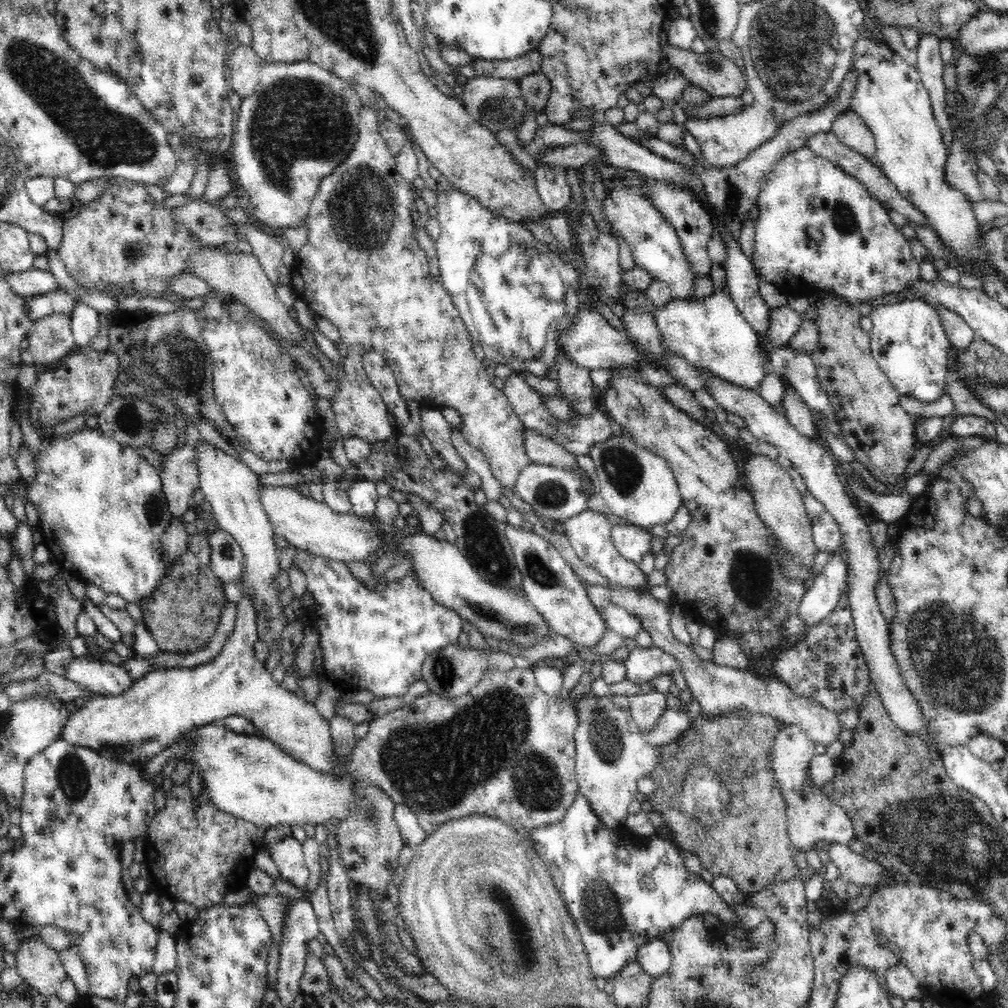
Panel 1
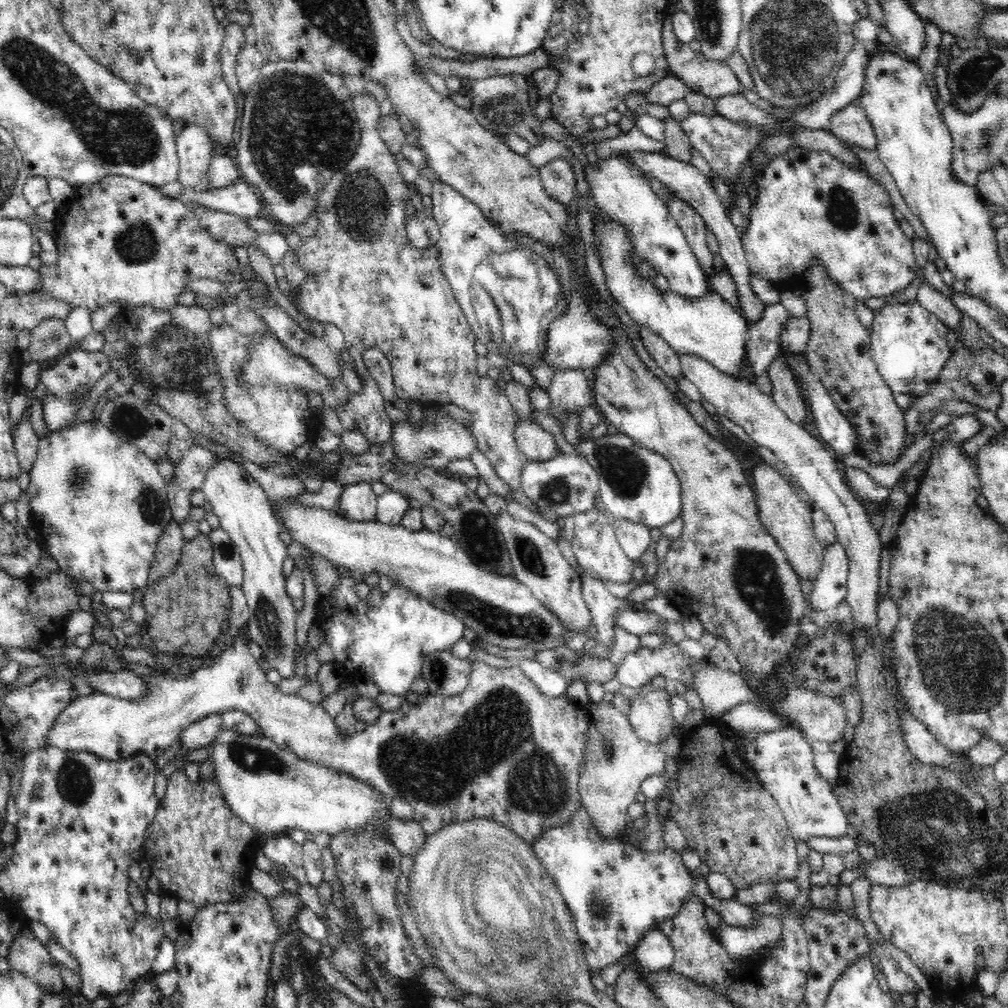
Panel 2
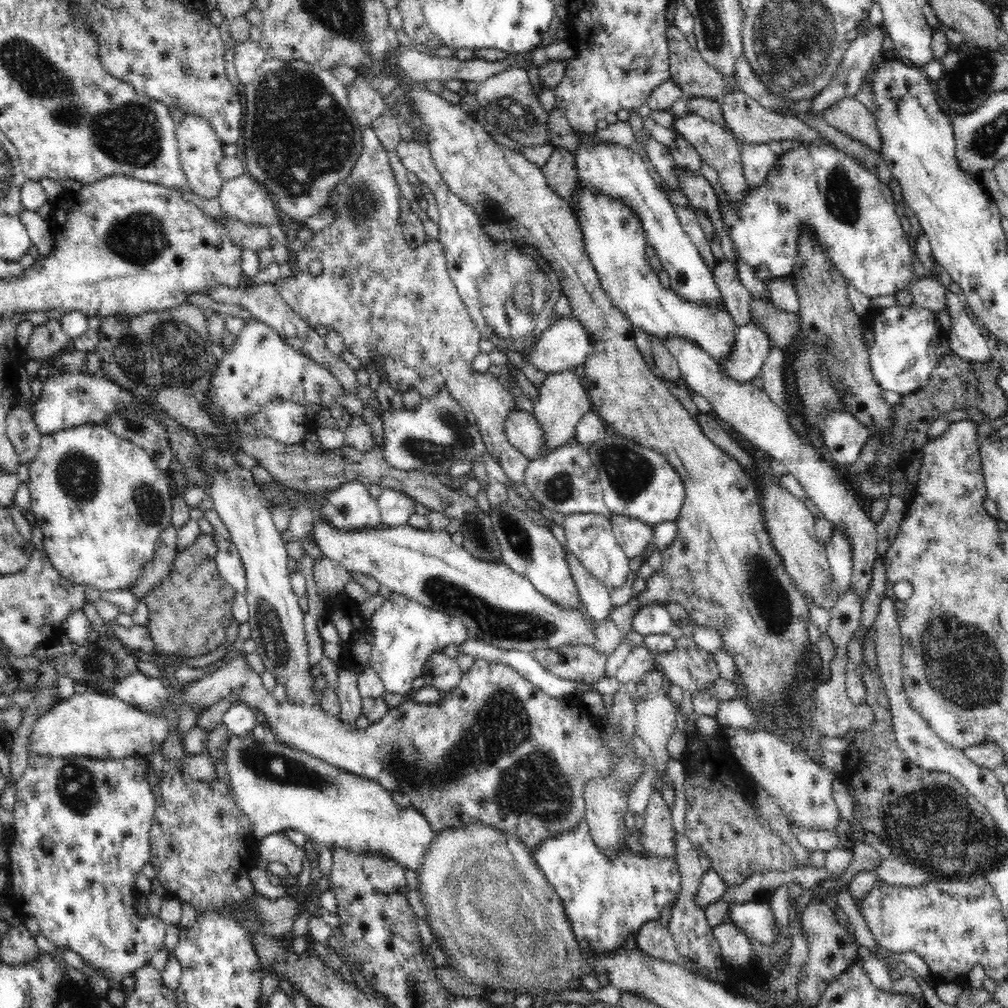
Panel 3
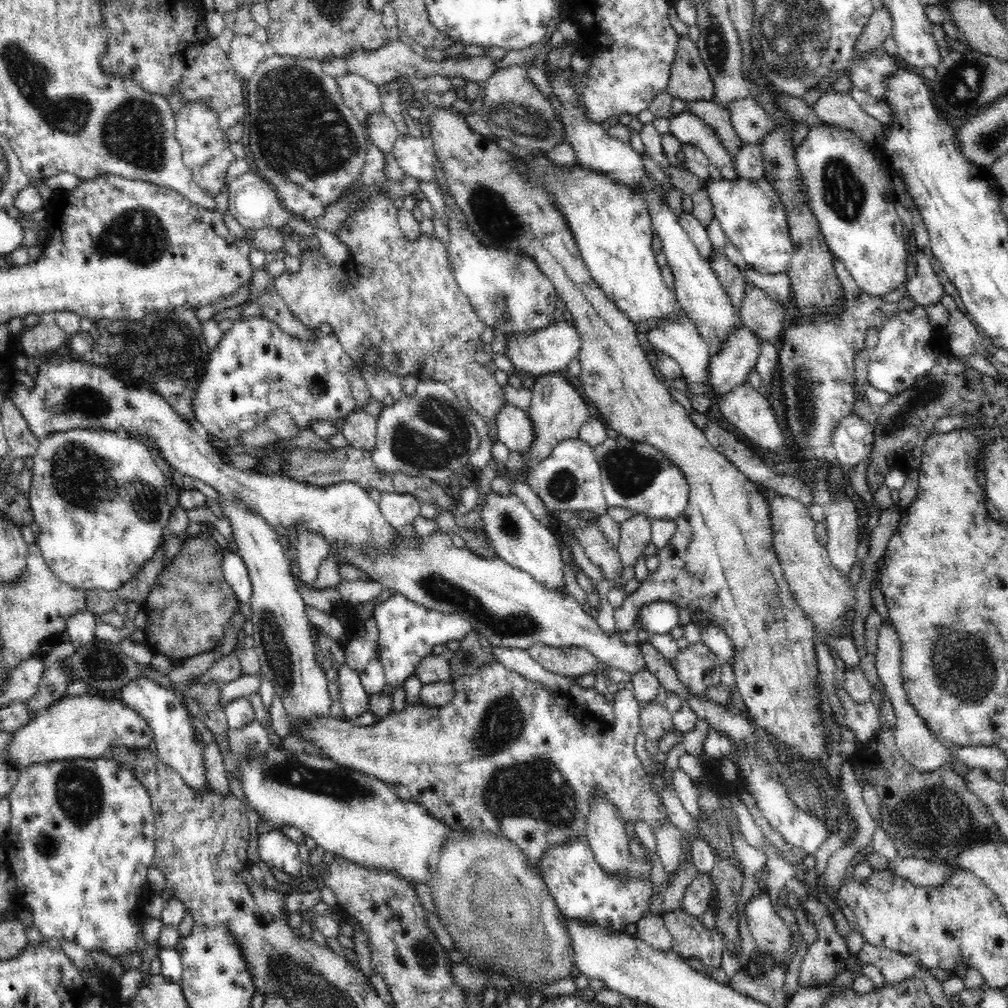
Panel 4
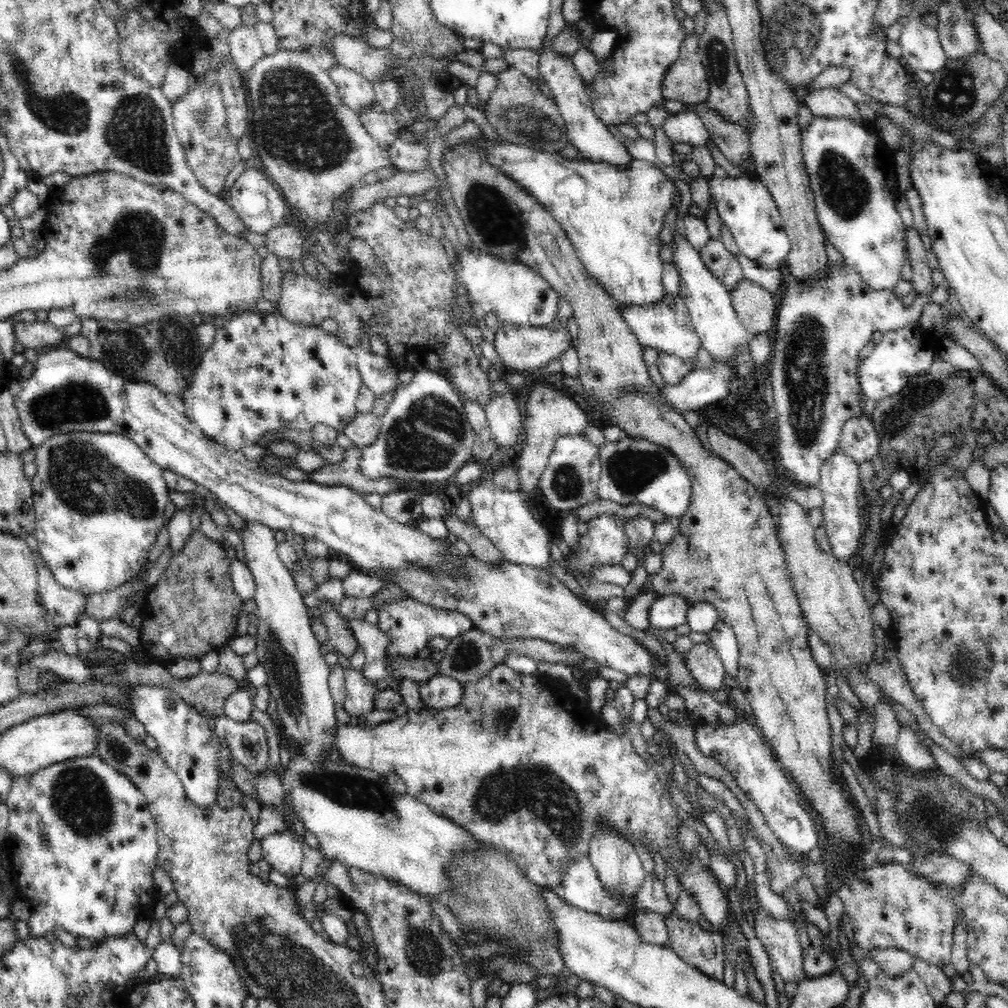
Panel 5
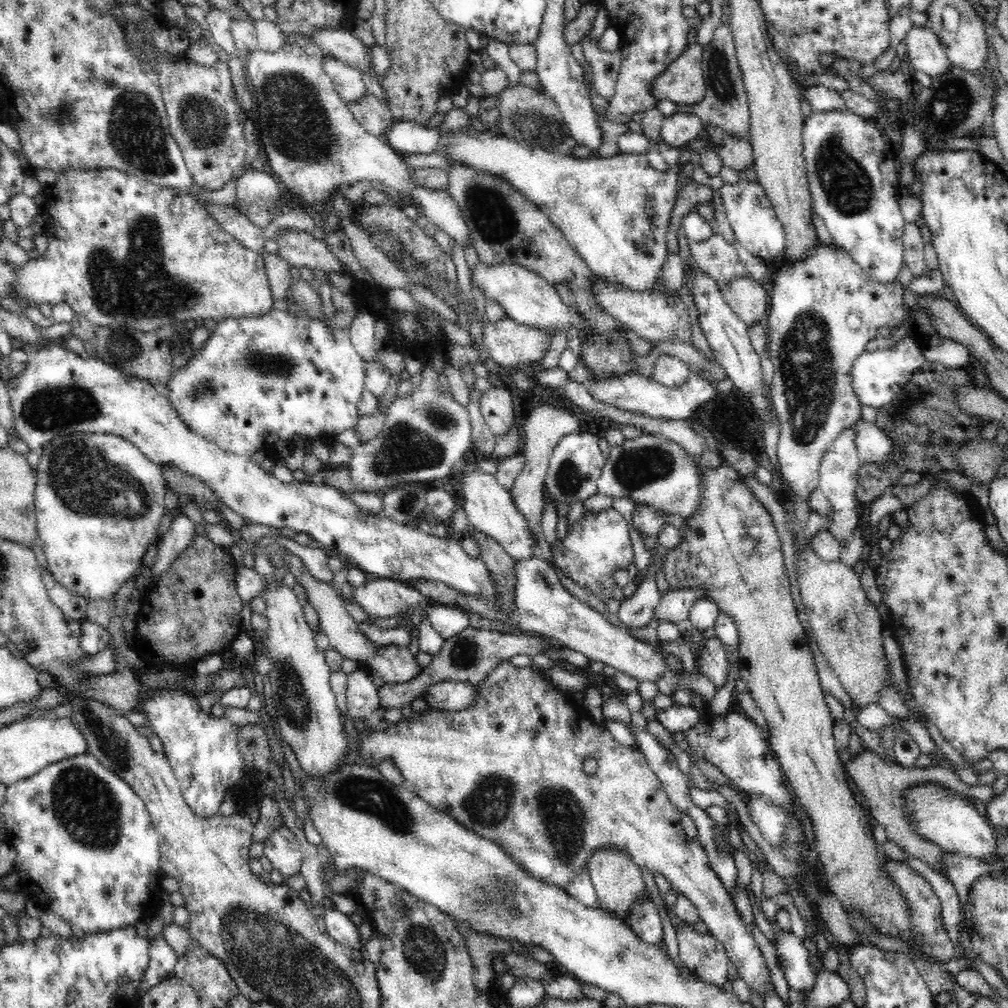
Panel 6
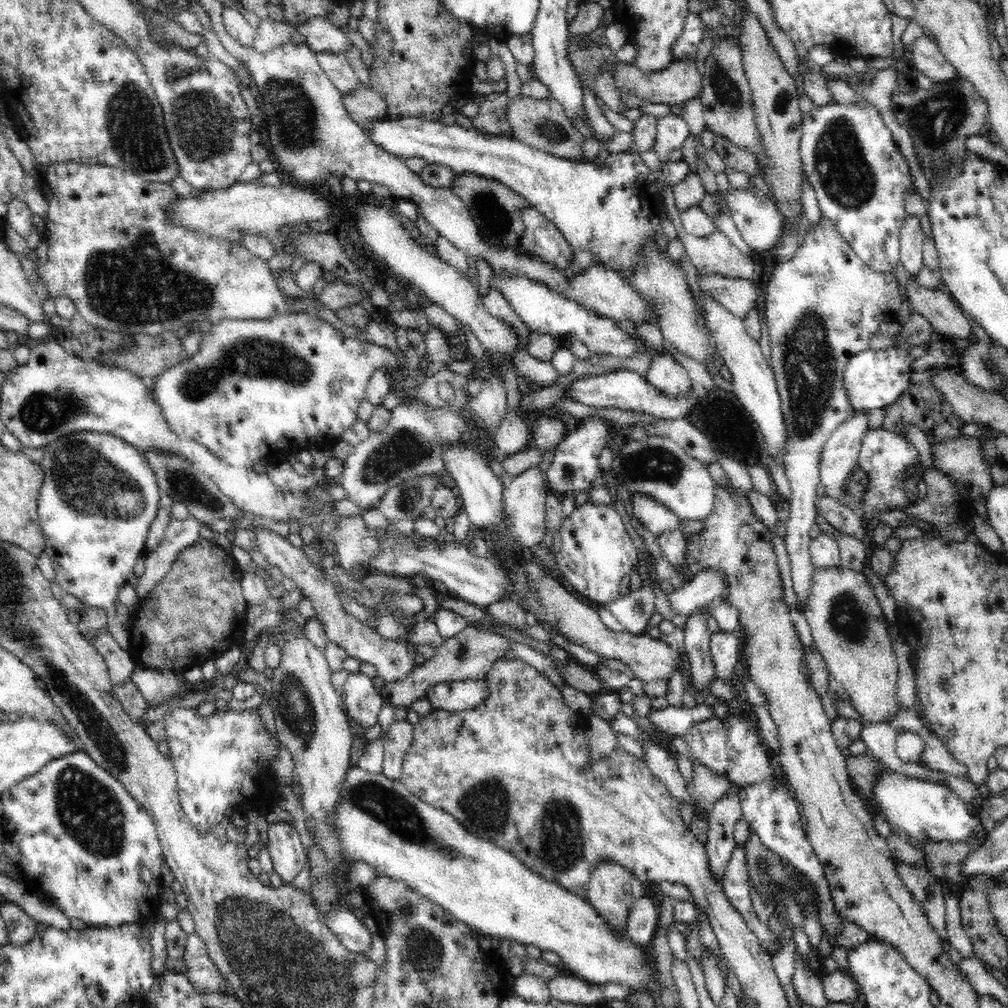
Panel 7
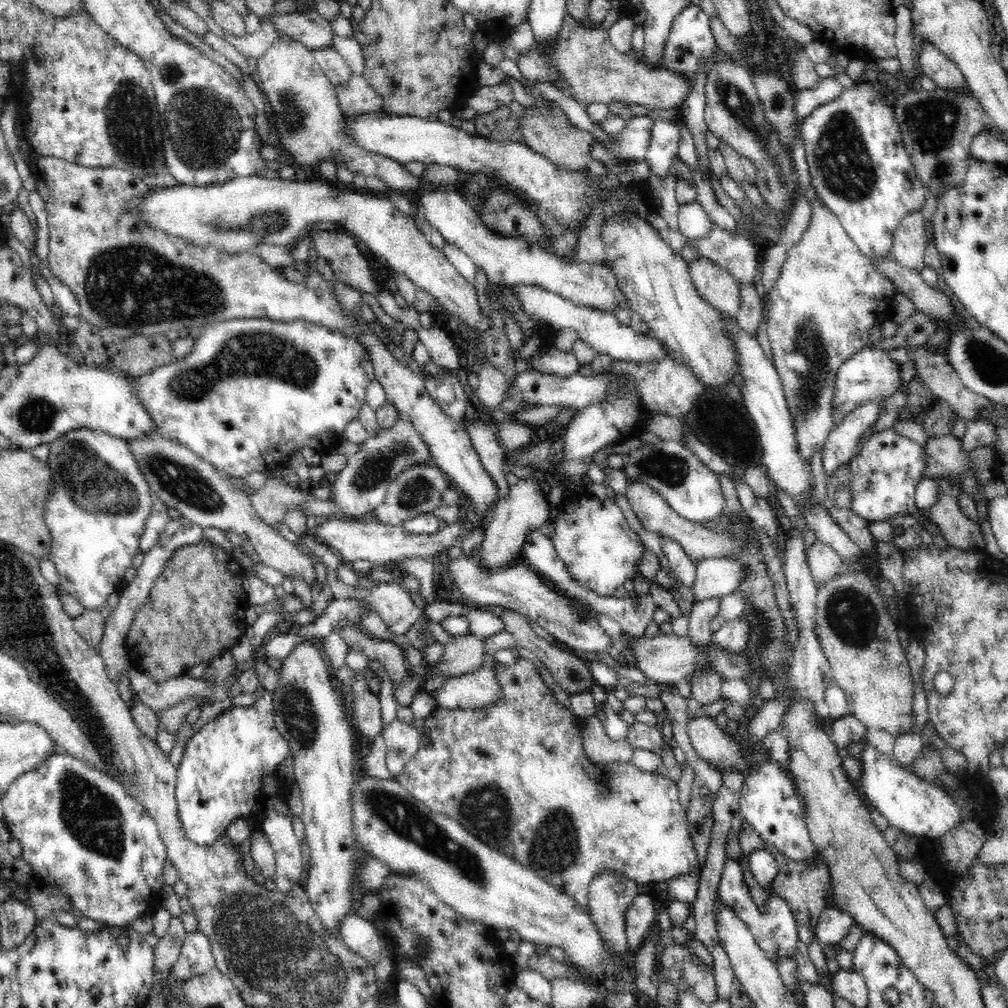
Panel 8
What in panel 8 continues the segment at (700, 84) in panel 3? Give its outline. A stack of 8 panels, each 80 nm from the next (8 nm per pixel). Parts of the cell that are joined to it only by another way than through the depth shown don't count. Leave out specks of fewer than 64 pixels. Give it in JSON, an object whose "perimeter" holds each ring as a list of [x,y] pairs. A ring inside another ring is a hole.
{"perimeter":[[[614,11],[595,29],[582,28],[569,14],[564,18],[560,28],[559,44],[550,51],[538,51],[537,44],[530,52],[518,54],[517,66],[520,74],[532,82],[551,82],[562,73],[572,88],[572,98],[584,106],[593,102],[610,105],[611,102],[624,102],[624,105],[638,105],[650,109],[679,108],[692,88],[694,79],[674,69],[652,68],[646,66],[627,53],[613,48],[610,41],[609,28],[622,19],[622,14]]]}

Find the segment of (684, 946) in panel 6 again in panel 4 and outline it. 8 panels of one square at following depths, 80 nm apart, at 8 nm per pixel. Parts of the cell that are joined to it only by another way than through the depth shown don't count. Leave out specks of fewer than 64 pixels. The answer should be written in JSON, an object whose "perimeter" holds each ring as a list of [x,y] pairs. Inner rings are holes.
{"perimeter":[[[683,905],[663,915],[672,936],[674,953],[693,959],[704,966],[721,968],[723,937],[715,929],[709,930],[699,916],[687,912]]]}

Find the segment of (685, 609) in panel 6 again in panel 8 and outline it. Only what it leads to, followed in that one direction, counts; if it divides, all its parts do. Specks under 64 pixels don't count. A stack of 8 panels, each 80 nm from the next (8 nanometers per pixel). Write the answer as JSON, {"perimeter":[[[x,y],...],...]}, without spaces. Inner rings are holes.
{"perimeter":[[[717,557],[700,560],[696,570],[696,580],[691,587],[696,603],[732,595],[745,573],[739,562]]]}

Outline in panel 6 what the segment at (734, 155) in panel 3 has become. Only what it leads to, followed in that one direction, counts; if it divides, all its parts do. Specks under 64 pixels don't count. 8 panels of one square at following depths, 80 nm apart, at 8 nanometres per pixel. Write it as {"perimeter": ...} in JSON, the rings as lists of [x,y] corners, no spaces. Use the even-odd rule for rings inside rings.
{"perimeter":[[[676,112],[662,122],[659,138],[666,146],[680,149],[687,143],[696,145],[697,140],[700,139],[697,136],[702,130],[705,130],[705,126],[700,117]]]}

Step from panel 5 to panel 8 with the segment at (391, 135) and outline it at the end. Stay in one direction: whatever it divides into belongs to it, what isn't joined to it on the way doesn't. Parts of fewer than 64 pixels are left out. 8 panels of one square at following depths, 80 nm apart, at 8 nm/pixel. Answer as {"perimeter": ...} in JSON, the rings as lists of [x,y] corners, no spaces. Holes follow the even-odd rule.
{"perimeter":[[[352,73],[347,83],[335,85],[339,106],[346,118],[360,114],[384,113],[383,98],[363,75]]]}

